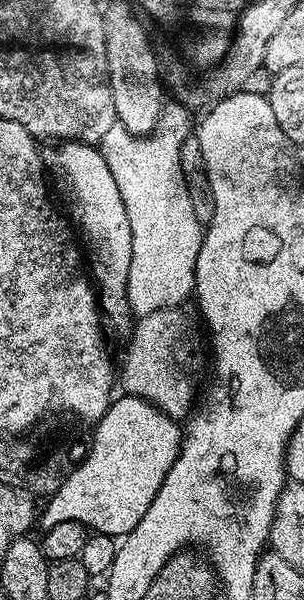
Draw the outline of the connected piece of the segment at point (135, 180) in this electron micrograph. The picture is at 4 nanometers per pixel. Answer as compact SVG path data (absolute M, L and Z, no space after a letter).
M175 100L165 101L164 110L154 129L148 134L131 134L122 125L115 125L102 136L98 143L100 155L106 160L106 168L110 168L110 176L114 176L114 184L118 184L118 192L122 196L122 204L126 206L126 220L130 222L130 270L126 280L128 303L133 315L143 316L159 310L171 310L183 307L184 301L191 299L196 285L196 261L198 248L204 239L202 223L194 216L194 206L190 204L190 192L182 176L180 152L182 144L194 130L194 118L188 107Z

